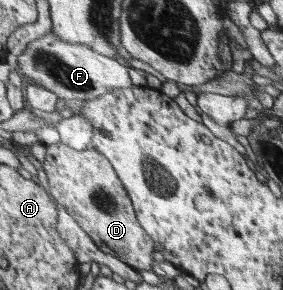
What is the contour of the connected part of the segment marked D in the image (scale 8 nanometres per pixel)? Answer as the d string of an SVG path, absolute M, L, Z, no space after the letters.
M63 142L47 146L44 171L48 178L48 187L51 196L57 202L63 212L73 216L77 223L89 236L91 240L103 251L113 257L119 258L121 262L129 264L137 271L151 271L151 267L156 264L153 260L155 252L155 241L143 229L139 223L138 215L134 210L132 199L127 193L118 172L112 162L97 148L79 150Z

